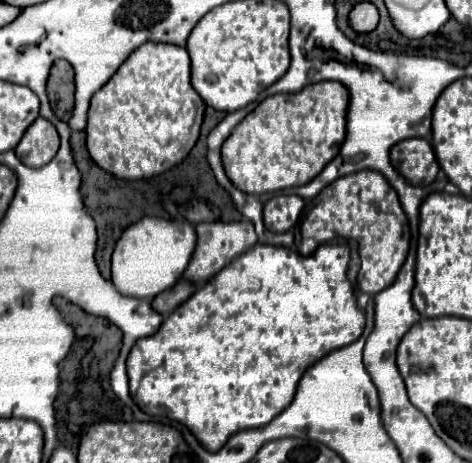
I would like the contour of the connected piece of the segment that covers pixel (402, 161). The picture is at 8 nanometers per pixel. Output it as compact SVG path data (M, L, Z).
M411 138L409 142L403 140L395 144L391 162L413 186L429 186L441 170L433 146L425 138Z

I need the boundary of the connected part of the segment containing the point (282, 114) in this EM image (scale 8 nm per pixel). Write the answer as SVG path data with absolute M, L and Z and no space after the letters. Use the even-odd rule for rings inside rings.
M323 80L295 94L265 98L231 132L221 148L229 180L247 194L277 192L311 182L337 156L347 136L349 90L341 82Z

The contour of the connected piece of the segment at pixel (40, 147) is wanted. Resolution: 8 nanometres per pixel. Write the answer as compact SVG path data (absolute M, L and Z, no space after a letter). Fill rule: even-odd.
M39 116L27 128L25 136L21 138L21 142L15 148L15 154L19 156L19 160L25 166L39 168L39 166L45 166L47 162L51 162L55 158L57 150L59 150L57 128L49 120Z

